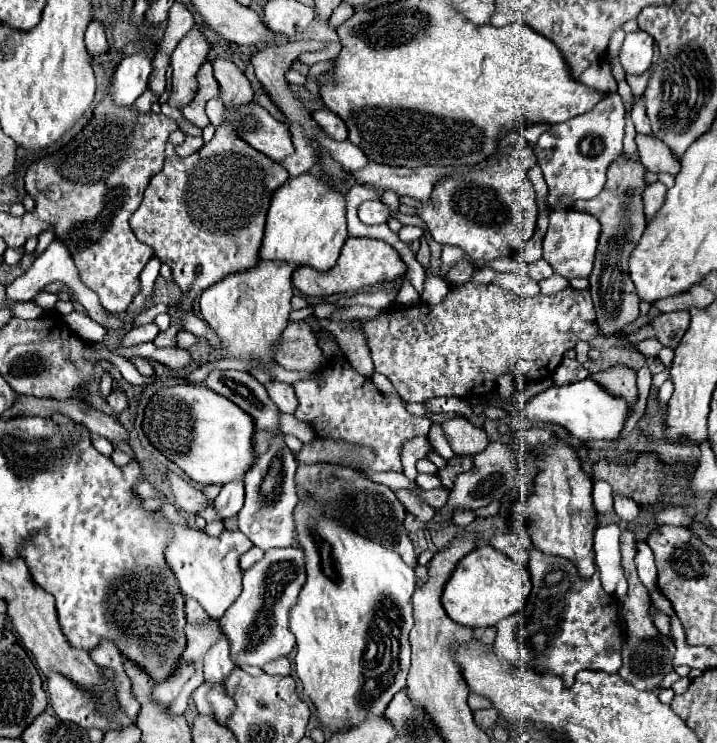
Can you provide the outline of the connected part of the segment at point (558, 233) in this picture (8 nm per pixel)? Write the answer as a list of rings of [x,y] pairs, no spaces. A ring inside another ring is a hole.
[[[554,210],[550,212],[550,226],[542,240],[542,258],[552,266],[554,274],[564,276],[566,280],[588,278],[592,272],[600,232],[602,226],[592,214],[576,210]]]

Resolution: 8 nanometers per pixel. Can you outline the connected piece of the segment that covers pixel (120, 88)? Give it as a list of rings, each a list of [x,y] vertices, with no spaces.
[[[138,50],[132,56],[124,56],[114,72],[112,98],[118,106],[132,106],[134,100],[146,90],[148,76],[152,72],[152,54]]]

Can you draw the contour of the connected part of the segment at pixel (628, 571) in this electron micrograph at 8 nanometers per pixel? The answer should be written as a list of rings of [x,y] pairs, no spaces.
[[[622,530],[620,534],[620,554],[622,554],[622,568],[624,568],[624,576],[628,580],[628,594],[622,598],[622,616],[626,622],[626,642],[624,642],[624,650],[622,650],[622,668],[620,668],[620,676],[636,686],[638,690],[658,690],[660,680],[672,672],[672,658],[674,658],[674,642],[668,640],[664,636],[660,636],[660,632],[656,630],[656,626],[652,624],[650,618],[650,596],[646,586],[640,582],[638,574],[636,574],[636,566],[634,566],[634,556],[636,556],[636,538],[634,532],[630,530]]]

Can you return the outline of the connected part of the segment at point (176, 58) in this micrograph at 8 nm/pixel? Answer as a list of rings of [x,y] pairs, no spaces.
[[[194,24],[170,56],[170,64],[174,68],[172,94],[168,100],[170,106],[180,108],[192,100],[192,94],[196,92],[196,72],[200,70],[200,64],[204,62],[208,50],[210,44],[204,36],[202,26]]]

